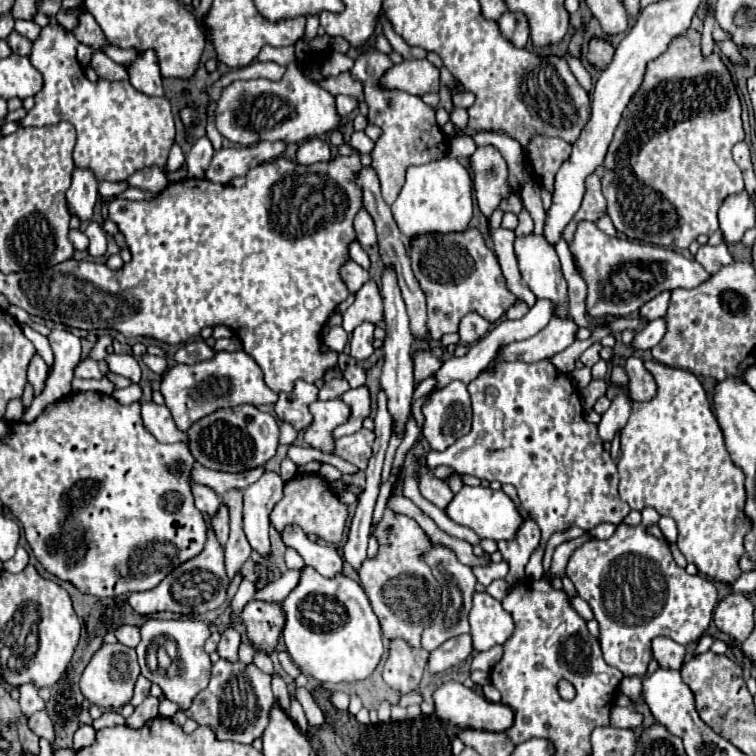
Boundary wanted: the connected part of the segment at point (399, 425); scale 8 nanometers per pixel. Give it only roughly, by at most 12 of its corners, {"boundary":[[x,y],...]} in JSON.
{"boundary":[[391,268],[383,272],[381,388],[397,432],[415,390],[409,316]]}

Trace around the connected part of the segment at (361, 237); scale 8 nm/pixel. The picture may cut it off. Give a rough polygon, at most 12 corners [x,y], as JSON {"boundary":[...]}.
{"boundary":[[365,208],[355,216],[357,240],[363,248],[377,244],[373,218]]}

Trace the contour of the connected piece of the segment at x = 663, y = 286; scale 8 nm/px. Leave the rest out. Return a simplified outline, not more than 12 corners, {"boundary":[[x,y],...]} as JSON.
{"boundary":[[579,222],[587,316],[633,316],[709,272],[673,248]]}

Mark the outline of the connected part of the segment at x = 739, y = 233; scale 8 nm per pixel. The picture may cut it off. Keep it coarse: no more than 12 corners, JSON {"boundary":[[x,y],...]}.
{"boundary":[[749,194],[725,198],[719,230],[725,244],[741,242],[755,226]]}

